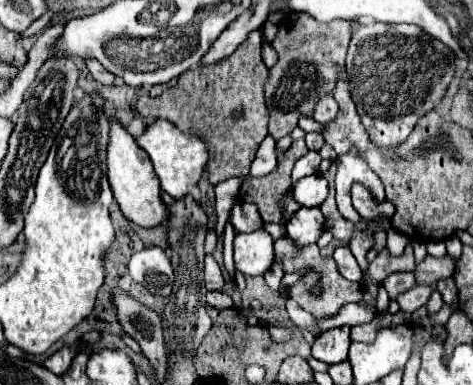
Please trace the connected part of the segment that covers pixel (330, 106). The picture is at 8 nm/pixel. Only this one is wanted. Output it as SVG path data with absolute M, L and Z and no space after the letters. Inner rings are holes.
M328 94L328 96L322 96L322 98L316 102L316 108L314 108L312 118L314 118L316 122L320 122L320 124L326 124L326 122L334 120L336 112L338 112L338 104L336 104L336 100L332 98L332 94Z

